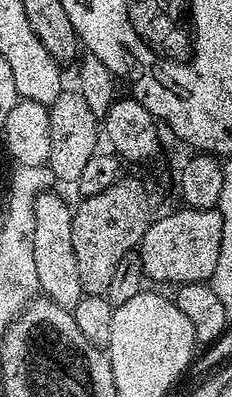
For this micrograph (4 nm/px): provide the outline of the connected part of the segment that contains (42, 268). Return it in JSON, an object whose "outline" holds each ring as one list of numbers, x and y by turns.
{"outline":[[55,190,42,192,36,198,36,278,41,295,47,300,56,302,56,306,69,308,71,310,78,305,82,297,83,290,80,286,80,270,76,270,76,250,72,250,72,222,74,214,71,205,66,205,66,200]]}

